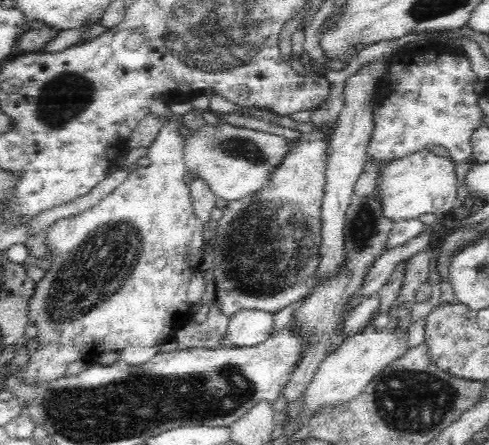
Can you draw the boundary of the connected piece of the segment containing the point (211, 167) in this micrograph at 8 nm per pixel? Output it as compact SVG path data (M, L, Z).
M226 123L219 127L206 124L186 138L185 164L190 168L198 168L208 180L212 192L227 202L240 201L266 189L272 181L274 171L296 147L292 140L282 135Z

